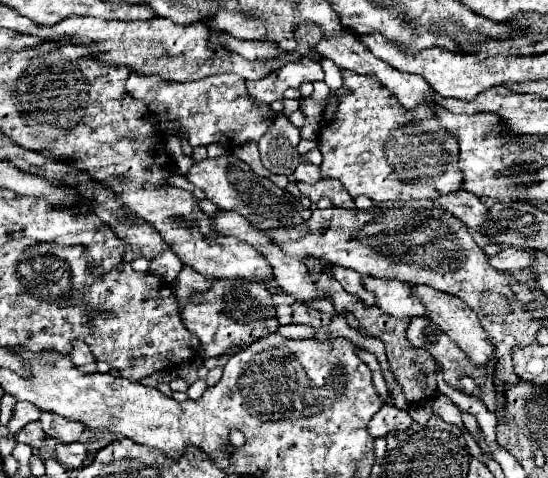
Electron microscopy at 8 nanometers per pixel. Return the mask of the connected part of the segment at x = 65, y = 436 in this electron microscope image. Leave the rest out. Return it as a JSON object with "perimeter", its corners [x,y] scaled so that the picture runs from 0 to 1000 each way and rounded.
{"perimeter":[[[82,858],[75,862],[71,883],[82,895],[86,912],[97,912],[111,925],[137,925],[151,904],[148,883],[126,883],[122,874],[104,874],[104,866],[89,866]]]}

